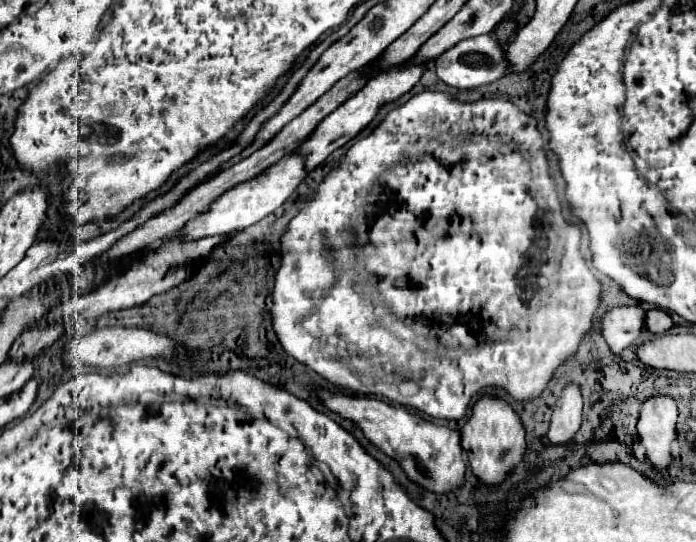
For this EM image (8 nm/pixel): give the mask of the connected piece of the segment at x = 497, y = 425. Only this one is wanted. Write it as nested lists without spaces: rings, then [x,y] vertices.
[[[492,396],[480,398],[474,406],[470,420],[462,428],[462,448],[468,454],[472,472],[482,484],[500,484],[508,476],[508,472],[512,472],[512,468],[524,460],[526,454],[526,440],[520,418],[504,400]]]

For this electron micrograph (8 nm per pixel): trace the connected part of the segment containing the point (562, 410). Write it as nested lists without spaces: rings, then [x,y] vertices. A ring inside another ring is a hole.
[[[570,384],[564,388],[562,396],[558,398],[552,414],[548,430],[550,444],[552,446],[568,444],[578,432],[580,424],[582,424],[582,396],[580,388],[576,384]]]

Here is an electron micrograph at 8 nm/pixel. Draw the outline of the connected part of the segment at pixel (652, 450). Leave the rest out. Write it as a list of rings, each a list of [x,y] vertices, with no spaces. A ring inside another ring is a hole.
[[[658,396],[642,404],[636,424],[638,440],[646,448],[646,458],[658,474],[664,474],[672,464],[672,442],[676,440],[678,410],[672,398]]]

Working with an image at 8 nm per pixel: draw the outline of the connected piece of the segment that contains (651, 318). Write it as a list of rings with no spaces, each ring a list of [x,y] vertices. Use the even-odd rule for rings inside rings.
[[[658,308],[646,312],[646,328],[648,328],[652,334],[658,334],[658,336],[660,336],[660,334],[666,334],[666,332],[670,332],[674,326],[676,326],[676,324],[672,322],[672,316],[670,316],[668,312],[658,310]]]

